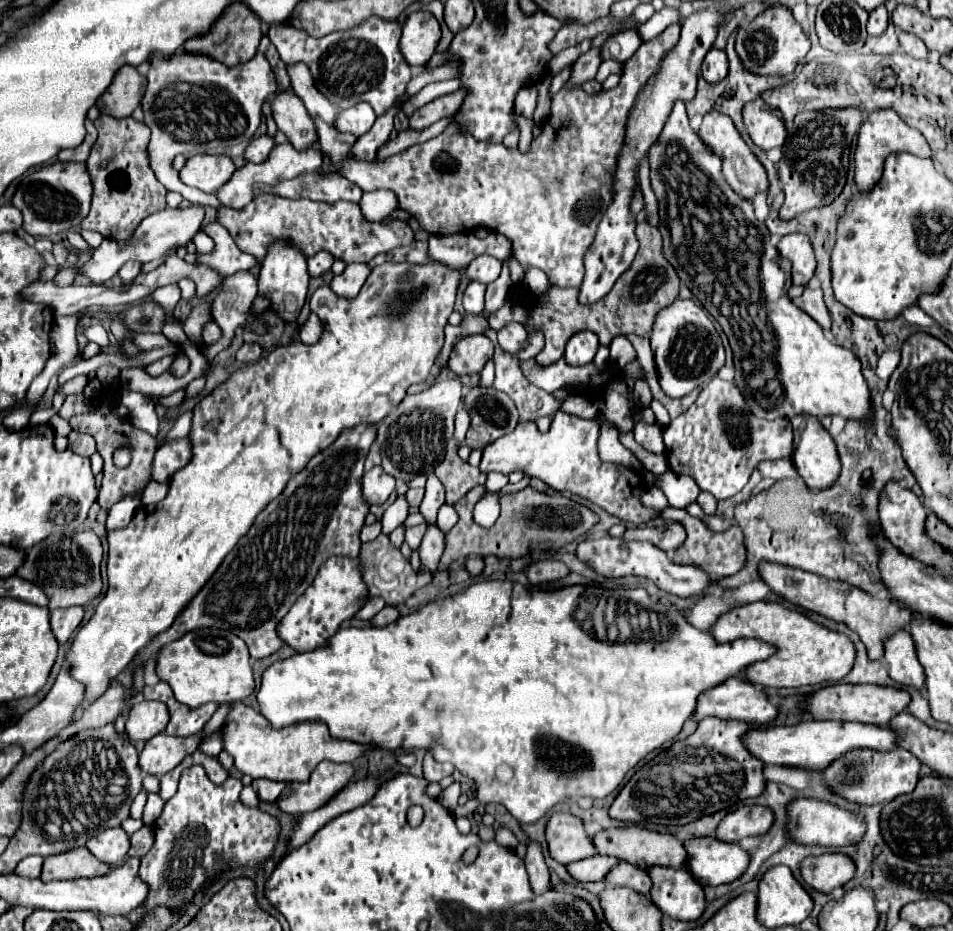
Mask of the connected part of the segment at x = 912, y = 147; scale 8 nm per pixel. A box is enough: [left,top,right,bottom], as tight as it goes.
[854,109,930,189]

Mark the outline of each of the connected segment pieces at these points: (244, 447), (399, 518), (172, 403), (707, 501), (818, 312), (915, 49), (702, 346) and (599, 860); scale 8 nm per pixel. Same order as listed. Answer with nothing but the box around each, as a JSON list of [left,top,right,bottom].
[[66,261,462,717],[380,495,408,535],[152,389,184,407],[698,491,716,515],[792,287,832,331],[898,31,928,59],[650,299,724,397],[566,855,618,883]]

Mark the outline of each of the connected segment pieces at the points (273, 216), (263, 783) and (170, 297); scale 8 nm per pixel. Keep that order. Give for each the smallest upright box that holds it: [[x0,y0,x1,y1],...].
[[218,193,414,265],[252,779,286,803],[152,285,180,323]]

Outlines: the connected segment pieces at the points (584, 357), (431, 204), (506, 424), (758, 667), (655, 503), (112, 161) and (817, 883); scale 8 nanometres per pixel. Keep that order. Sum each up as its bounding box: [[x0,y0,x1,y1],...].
[[564,331,598,365],[288,23,680,287],[462,387,518,449],[710,603,854,687],[640,489,668,509],[82,115,168,239],[800,853,854,893]]

